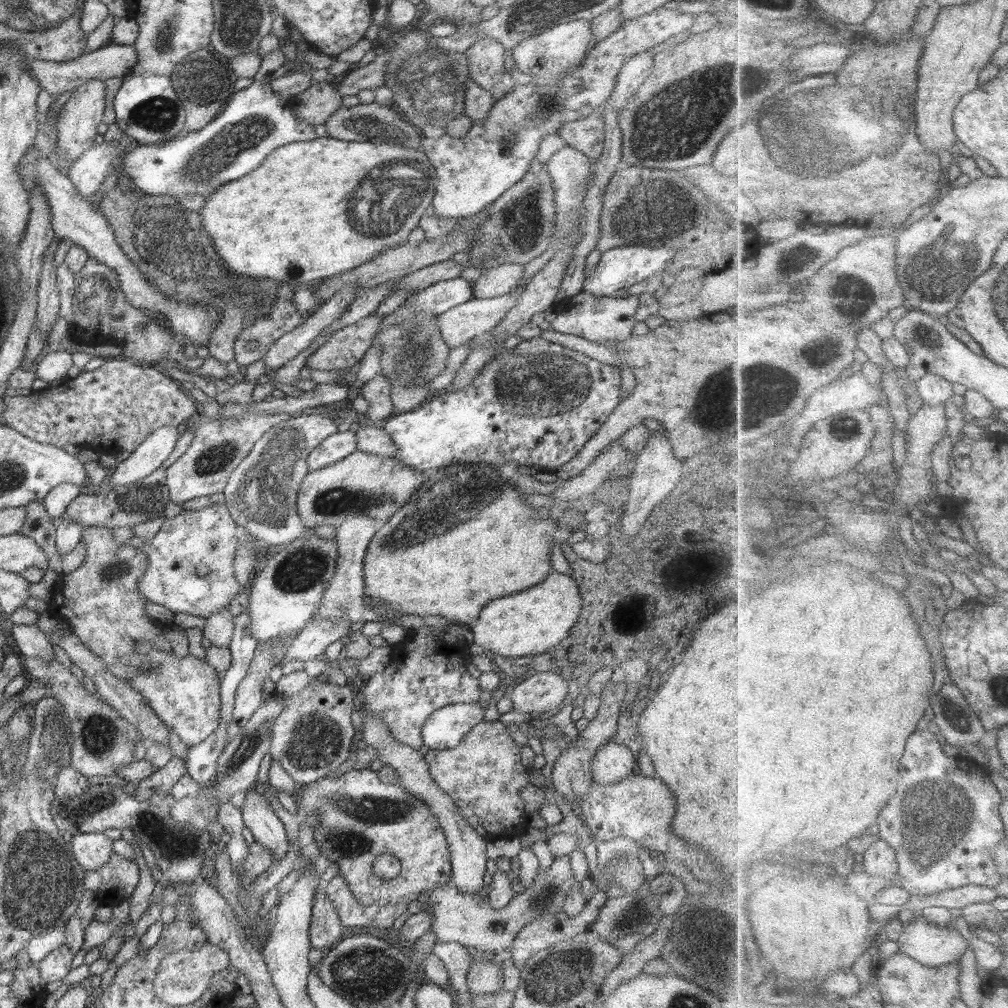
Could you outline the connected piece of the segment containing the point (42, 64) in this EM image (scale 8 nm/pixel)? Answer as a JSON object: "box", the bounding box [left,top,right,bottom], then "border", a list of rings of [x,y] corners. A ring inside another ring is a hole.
{"box":[23,43,136,98],"border":[[[110,43],[110,45],[104,44],[90,53],[84,53],[80,58],[66,62],[50,62],[32,57],[25,57],[23,61],[25,67],[38,80],[41,88],[47,90],[54,98],[67,90],[73,91],[78,88],[78,85],[82,86],[85,82],[95,78],[105,81],[108,78],[114,78],[114,76],[124,76],[136,64],[136,51],[134,45]]]}

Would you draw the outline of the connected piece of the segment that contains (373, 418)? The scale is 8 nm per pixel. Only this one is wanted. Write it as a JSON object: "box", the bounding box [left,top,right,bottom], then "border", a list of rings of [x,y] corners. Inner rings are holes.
{"box":[360,374,394,426],"border":[[[378,374],[361,389],[360,395],[369,403],[370,409],[364,414],[364,421],[374,426],[381,426],[388,417],[394,414],[391,399],[390,382],[384,374]]]}

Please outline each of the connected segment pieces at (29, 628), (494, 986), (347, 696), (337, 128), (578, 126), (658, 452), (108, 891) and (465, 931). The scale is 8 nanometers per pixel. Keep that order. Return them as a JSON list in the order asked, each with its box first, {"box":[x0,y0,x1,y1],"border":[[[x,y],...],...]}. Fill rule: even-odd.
[{"box":[10,625,55,661],"border":[[[14,625],[10,627],[14,644],[23,656],[38,657],[45,661],[55,659],[54,649],[44,631],[35,625]]]},{"box":[467,960,504,994],"border":[[[473,960],[472,966],[467,974],[467,986],[472,994],[494,994],[499,990],[504,989],[502,968],[504,963],[494,963],[492,960],[475,961]]]},{"box":[263,677,357,786],"border":[[[314,677],[300,693],[291,697],[272,693],[265,695],[263,703],[272,697],[278,697],[285,704],[271,728],[269,753],[273,760],[277,760],[299,786],[313,784],[328,777],[332,770],[339,770],[342,762],[350,757],[350,746],[356,736],[356,728],[350,719],[357,703],[355,691],[348,685],[319,682]]]},{"box":[325,104,423,150],"border":[[[358,104],[352,108],[346,108],[342,105],[336,109],[325,122],[327,136],[330,138],[366,142],[375,141],[382,143],[400,143],[405,147],[412,147],[421,150],[420,142],[423,140],[422,132],[415,126],[410,124],[402,114],[392,106],[380,106],[373,104]]]},{"box":[559,108,604,160],"border":[[[598,108],[582,120],[572,120],[562,124],[559,134],[567,142],[568,147],[597,160],[604,148],[604,109]]]},{"box":[622,433,689,538],"border":[[[651,433],[646,447],[636,454],[632,474],[629,477],[629,497],[625,502],[626,512],[624,512],[624,520],[622,520],[622,534],[624,536],[632,538],[646,524],[652,508],[656,508],[656,506],[660,506],[660,504],[669,500],[678,484],[689,472],[689,468],[684,464],[684,461],[676,458],[667,435],[664,437],[664,433]]]},{"box":[85,853,140,904],"border":[[[113,853],[107,864],[96,871],[86,871],[85,888],[95,892],[103,904],[118,904],[129,898],[140,882],[140,868],[137,863]]]},{"box":[428,856,579,953],"border":[[[569,856],[556,858],[548,870],[538,873],[529,887],[518,887],[518,893],[512,897],[510,902],[507,902],[501,909],[495,909],[488,901],[484,901],[482,896],[473,897],[471,895],[463,895],[457,887],[450,881],[437,886],[430,890],[428,896],[428,906],[432,908],[434,914],[434,922],[432,924],[432,932],[438,938],[439,942],[457,942],[465,947],[472,946],[478,951],[487,953],[498,953],[506,948],[511,948],[516,935],[530,925],[530,922],[540,919],[544,914],[556,914],[563,908],[564,901],[569,892],[573,890],[575,885],[579,886],[574,877],[574,871],[570,866]]]}]

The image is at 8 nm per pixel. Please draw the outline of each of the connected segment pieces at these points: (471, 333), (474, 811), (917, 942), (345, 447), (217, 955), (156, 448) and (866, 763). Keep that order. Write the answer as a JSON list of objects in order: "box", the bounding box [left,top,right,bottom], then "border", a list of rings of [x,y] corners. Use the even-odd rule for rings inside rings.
[{"box":[438,287,522,349],"border":[[[522,287],[498,298],[471,299],[450,308],[438,316],[438,329],[444,343],[454,349],[472,341],[476,336],[488,333],[516,306]]]},{"box":[424,721,528,836],"border":[[[482,721],[475,724],[456,748],[446,750],[429,749],[424,756],[428,765],[430,776],[434,784],[440,790],[450,796],[458,808],[458,812],[464,816],[464,820],[478,832],[478,836],[498,836],[498,832],[504,834],[514,834],[514,828],[520,828],[524,822],[528,821],[528,814],[525,812],[524,800],[520,797],[520,792],[524,786],[528,786],[528,767],[522,765],[520,761],[521,746],[510,737],[508,727],[501,721]]]},{"box":[898,920,972,966],"border":[[[922,920],[922,922],[912,924],[912,926],[906,928],[906,932],[904,932],[904,935],[898,941],[898,952],[910,954],[921,961],[922,964],[940,966],[962,959],[964,952],[968,950],[968,942],[972,944],[972,940],[964,938],[958,930],[950,932],[948,928],[938,928],[938,926],[930,923],[930,921]]]},{"box":[308,428,357,470],"border":[[[353,428],[332,434],[308,456],[309,470],[320,470],[350,456],[352,452],[357,450],[356,444],[356,434]]]},{"box":[153,942,231,1006],"border":[[[205,942],[202,946],[188,949],[182,948],[167,954],[157,968],[153,980],[155,993],[169,1005],[184,1006],[198,1000],[211,983],[211,978],[231,965],[229,954],[219,946]]]},{"box":[110,426,182,487],"border":[[[163,426],[152,432],[152,435],[136,448],[132,456],[118,462],[114,470],[110,471],[110,483],[114,487],[126,486],[152,474],[172,454],[180,436],[182,435],[178,429],[171,426]]]},{"box":[637,540,936,883],"border":[[[812,540],[804,542],[798,549],[801,549],[805,557],[798,561],[798,557],[794,556],[794,572],[791,578],[772,582],[768,590],[764,590],[750,602],[718,605],[706,620],[702,620],[698,632],[694,632],[690,646],[686,648],[686,658],[674,668],[668,682],[658,690],[654,700],[646,706],[637,721],[643,738],[643,748],[652,759],[656,778],[662,780],[662,784],[666,784],[666,788],[670,788],[672,796],[676,796],[678,800],[676,815],[670,823],[671,831],[680,835],[684,842],[702,848],[704,854],[708,852],[712,858],[708,858],[708,861],[719,872],[719,878],[724,883],[726,880],[729,883],[730,874],[736,872],[736,866],[742,866],[744,874],[744,866],[748,870],[750,864],[770,854],[776,854],[788,844],[824,840],[824,846],[828,850],[834,850],[874,826],[880,818],[880,812],[888,804],[888,792],[880,790],[882,786],[888,786],[888,782],[894,780],[894,776],[900,772],[908,740],[918,731],[922,718],[929,711],[936,686],[934,654],[929,647],[929,641],[924,640],[925,635],[920,632],[920,626],[912,616],[908,598],[900,590],[880,580],[874,580],[870,572],[854,568],[847,562],[836,560],[834,564],[822,564],[822,556],[818,552],[812,552]]]}]

